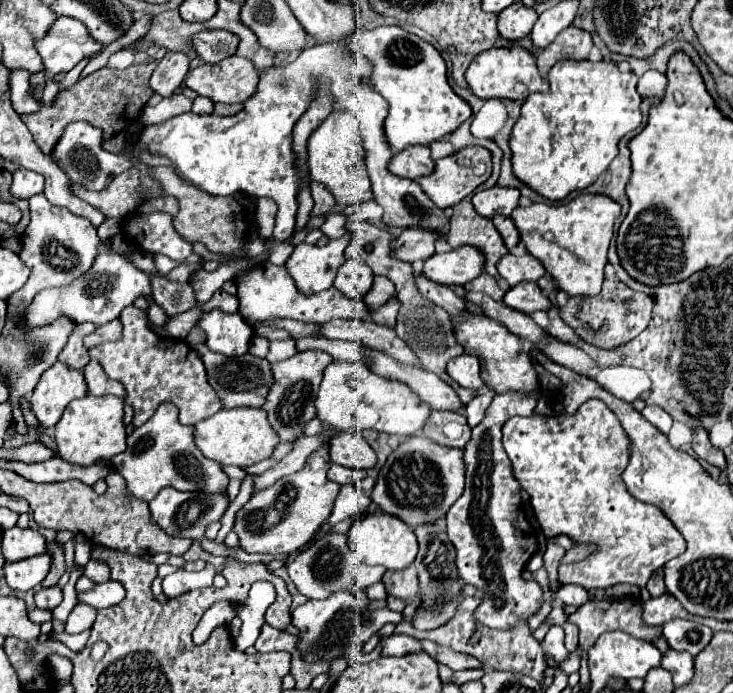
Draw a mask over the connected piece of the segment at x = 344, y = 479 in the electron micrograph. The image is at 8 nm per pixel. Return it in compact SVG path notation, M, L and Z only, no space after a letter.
M331 464L329 472L327 472L327 478L329 478L331 482L337 482L337 484L359 484L359 482L365 478L365 472Z

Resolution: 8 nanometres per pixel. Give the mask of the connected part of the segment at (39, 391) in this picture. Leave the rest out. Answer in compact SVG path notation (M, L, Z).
M55 362L35 386L31 394L31 410L39 424L51 430L59 422L65 406L75 398L83 398L85 394L87 386L83 374L65 366L63 362Z

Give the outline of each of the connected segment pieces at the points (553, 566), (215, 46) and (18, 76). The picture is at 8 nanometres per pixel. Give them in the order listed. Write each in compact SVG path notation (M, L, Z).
M553 538L547 540L547 550L545 550L545 554L543 554L543 566L545 566L547 574L549 574L549 588L551 588L553 594L559 590L557 568L559 568L559 562L561 562L563 556L565 556L565 548L559 548Z
M203 30L189 38L191 48L199 54L199 58L207 64L217 64L227 56L233 56L239 44L235 34L223 30Z
M26 70L10 72L11 102L13 102L13 108L15 108L15 112L19 116L27 114L27 112L37 112L43 106L41 102L31 98L31 94L29 94L29 78L30 75Z

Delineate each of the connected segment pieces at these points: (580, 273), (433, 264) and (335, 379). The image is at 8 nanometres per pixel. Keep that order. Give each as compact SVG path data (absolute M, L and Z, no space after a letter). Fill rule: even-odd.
M581 194L563 206L539 202L529 208L515 208L511 220L515 222L527 252L543 262L545 272L555 280L557 290L573 298L599 294L603 284L603 268L607 264L607 248L619 212L621 206L609 196Z
M473 246L455 248L445 254L433 254L423 262L421 274L443 286L465 286L483 272L485 258Z
M331 362L325 368L315 406L317 418L331 424L337 432L347 432L355 426L361 430L415 436L431 416L431 406L421 404L419 396L407 384L377 376L363 362Z

